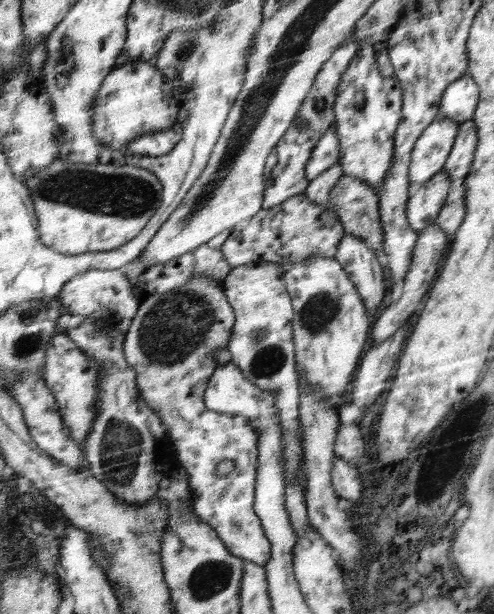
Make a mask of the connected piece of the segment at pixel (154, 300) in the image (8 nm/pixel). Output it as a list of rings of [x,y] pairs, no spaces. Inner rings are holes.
[[[207,276],[194,277],[189,283],[185,283],[183,287],[175,288],[171,292],[151,294],[148,298],[142,300],[138,308],[138,313],[132,323],[129,331],[123,335],[126,361],[130,363],[131,369],[138,371],[137,386],[141,398],[143,398],[143,400],[147,402],[147,406],[159,416],[162,425],[166,427],[165,440],[171,441],[174,446],[174,451],[177,453],[178,463],[185,466],[186,472],[189,473],[189,484],[194,499],[194,513],[209,525],[215,526],[218,536],[226,542],[227,549],[230,550],[232,554],[244,558],[246,562],[250,561],[253,564],[264,566],[270,560],[271,546],[270,540],[266,536],[265,530],[262,528],[262,523],[259,523],[260,517],[255,515],[256,510],[254,509],[254,497],[257,495],[258,430],[255,429],[255,426],[250,424],[248,417],[229,413],[218,413],[206,407],[207,388],[210,385],[211,377],[214,376],[215,369],[220,367],[220,364],[215,361],[215,357],[218,356],[219,350],[228,350],[231,333],[235,323],[237,323],[237,316],[231,305],[229,305],[225,289],[217,285],[215,280],[210,280]]]

